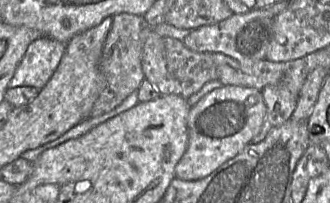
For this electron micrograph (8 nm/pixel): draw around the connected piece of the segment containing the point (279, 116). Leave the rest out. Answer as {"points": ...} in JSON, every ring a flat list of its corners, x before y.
{"points":[[268,85,261,92,266,105,266,115,260,131,251,143,262,141,273,127,290,119,298,102,299,94,293,94,283,85]]}

